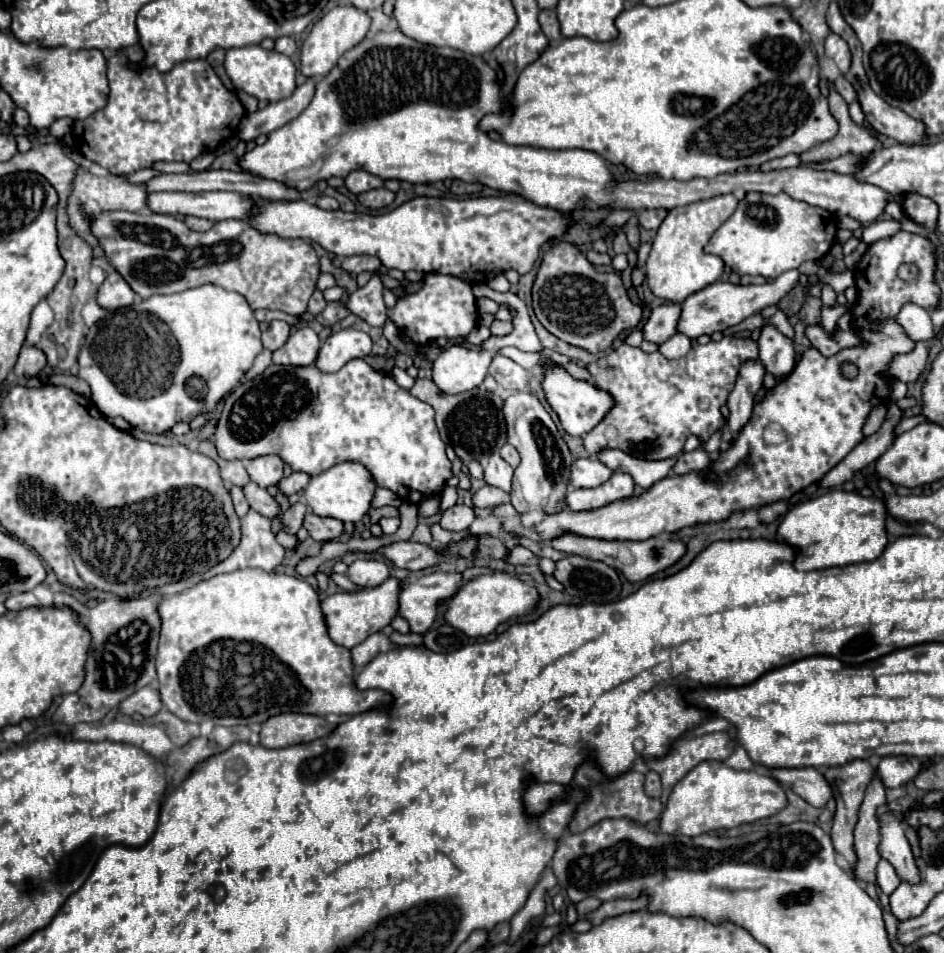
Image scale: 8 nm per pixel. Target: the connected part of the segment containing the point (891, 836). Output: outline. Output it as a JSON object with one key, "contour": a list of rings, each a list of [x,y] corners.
{"contour":[[[881,816],[879,820],[881,820],[881,844],[879,844],[881,858],[885,858],[895,868],[897,876],[903,882],[919,884],[921,882],[919,868],[915,864],[901,820],[897,820],[895,816]]]}

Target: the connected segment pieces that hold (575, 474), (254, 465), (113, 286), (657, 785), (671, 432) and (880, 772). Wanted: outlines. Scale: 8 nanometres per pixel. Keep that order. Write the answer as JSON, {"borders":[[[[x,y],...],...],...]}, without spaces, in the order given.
{"borders":[[[[579,458],[571,468],[571,486],[573,488],[597,488],[611,478],[613,470],[601,464],[595,458]]],[[[277,454],[259,456],[245,462],[245,468],[253,482],[257,482],[261,488],[267,488],[271,484],[277,484],[283,478],[283,460]]],[[[111,272],[97,290],[97,304],[105,310],[119,310],[131,306],[133,302],[135,292],[129,288],[129,284],[125,284],[125,280],[117,272]]],[[[649,770],[645,774],[645,794],[651,798],[659,798],[661,796],[661,780],[657,776],[657,772]]],[[[723,336],[719,342],[709,342],[705,346],[693,344],[691,350],[679,358],[669,360],[661,352],[645,354],[641,348],[631,348],[627,344],[621,344],[617,350],[613,350],[607,358],[593,362],[587,366],[587,370],[593,374],[593,380],[599,388],[605,388],[613,400],[613,416],[611,412],[583,436],[585,450],[593,456],[593,452],[605,450],[605,448],[619,448],[631,456],[645,458],[645,460],[665,460],[675,458],[683,452],[685,440],[691,434],[697,434],[703,442],[717,432],[723,426],[723,416],[719,408],[725,404],[729,392],[735,386],[735,378],[739,372],[739,364],[749,358],[757,358],[757,342],[751,338],[735,338],[735,336]]],[[[885,756],[877,766],[877,776],[885,788],[897,788],[913,780],[923,762],[913,756]]]]}

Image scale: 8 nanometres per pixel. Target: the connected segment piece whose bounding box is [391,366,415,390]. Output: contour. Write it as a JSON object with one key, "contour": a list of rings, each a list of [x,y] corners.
{"contour":[[[398,367],[392,369],[392,377],[395,382],[402,388],[409,390],[415,383],[415,379],[407,374],[407,372]]]}

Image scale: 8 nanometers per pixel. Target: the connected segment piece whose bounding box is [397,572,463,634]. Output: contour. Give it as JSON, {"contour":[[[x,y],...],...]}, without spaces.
{"contour":[[[433,572],[429,576],[415,578],[401,586],[397,614],[409,622],[411,632],[423,634],[437,616],[437,604],[453,596],[461,582],[463,578],[459,574],[445,572]]]}

